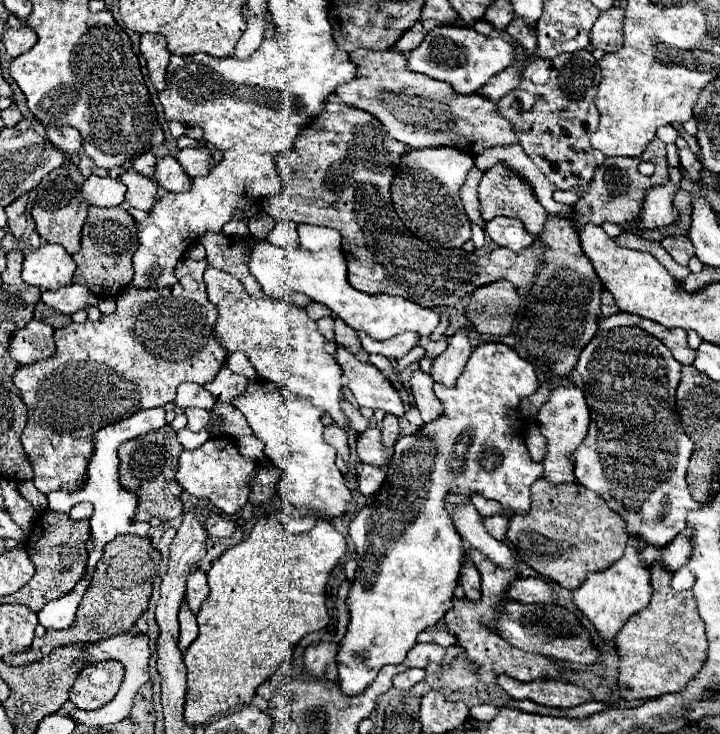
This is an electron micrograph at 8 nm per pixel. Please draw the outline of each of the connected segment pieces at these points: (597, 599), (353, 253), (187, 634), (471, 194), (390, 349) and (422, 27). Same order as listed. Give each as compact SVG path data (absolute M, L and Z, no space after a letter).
M631 538L633 546L625 548L625 554L607 570L603 572L593 572L587 576L585 584L573 590L573 602L577 610L587 616L593 626L597 628L599 636L603 642L611 642L617 632L623 628L623 624L641 612L651 598L651 570L643 566L639 558L639 538Z
M327 102L321 116L313 120L313 124L305 126L293 148L275 156L277 172L281 176L281 194L269 196L265 200L265 212L273 219L295 224L315 224L315 226L329 226L341 232L343 242L343 256L347 260L347 280L349 284L365 294L389 294L389 296L403 296L425 308L437 306L455 306L463 296L471 290L491 284L495 280L509 280L515 288L531 288L535 274L541 264L543 248L535 242L531 248L523 252L511 252L503 246L489 250L483 256L465 250L443 250L433 248L413 236L405 224L399 220L393 202L391 202L391 180L395 176L395 166L399 164L403 152L409 152L409 146L397 142L395 138L387 136L383 124L363 112L359 108L351 108L347 104Z
M181 604L181 610L179 610L179 650L185 652L185 648L195 640L195 636L197 636L195 614L189 612L187 604Z
M473 168L467 176L467 180L461 188L461 200L465 204L465 212L469 220L484 228L486 222L481 218L481 212L479 212L479 196L477 196L477 186L479 186L479 180L481 180L483 172L479 168Z
M357 332L357 334L361 338L361 344L363 344L365 352L383 354L387 358L399 358L399 356L407 354L419 342L419 334L415 334L415 332L403 332L399 336L393 336L393 338L385 340L385 342L375 342L365 332Z
M419 20L419 22L415 22L415 26L397 40L395 50L397 50L397 52L403 52L403 54L415 50L415 48L423 42L423 38L425 38L435 26L443 26L443 22L439 22L439 20Z

